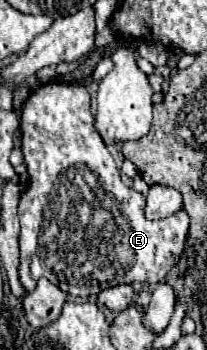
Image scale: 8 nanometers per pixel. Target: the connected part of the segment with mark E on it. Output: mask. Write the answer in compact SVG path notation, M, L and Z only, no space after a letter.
M46 83L32 91L22 107L22 153L28 167L30 185L20 195L20 283L28 293L34 291L36 281L46 277L52 285L68 287L68 295L90 299L100 289L132 283L160 283L166 273L178 263L184 251L188 233L188 213L184 209L170 217L150 221L144 215L146 195L126 187L120 171L102 143L102 137L92 127L94 117L90 111L90 95L80 83Z

